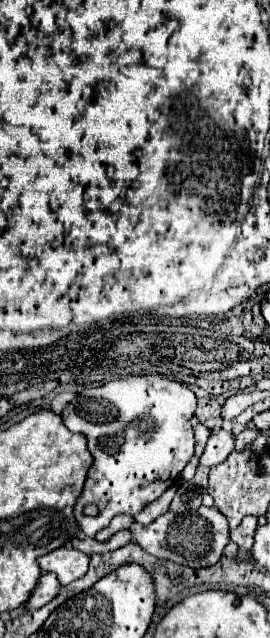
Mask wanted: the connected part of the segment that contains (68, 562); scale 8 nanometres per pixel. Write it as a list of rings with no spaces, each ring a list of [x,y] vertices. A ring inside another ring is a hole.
[[[61,546],[61,548],[41,556],[37,562],[39,562],[43,572],[55,572],[59,582],[61,582],[61,586],[67,586],[73,580],[85,576],[87,564],[89,564],[89,556],[83,554],[81,550]]]

